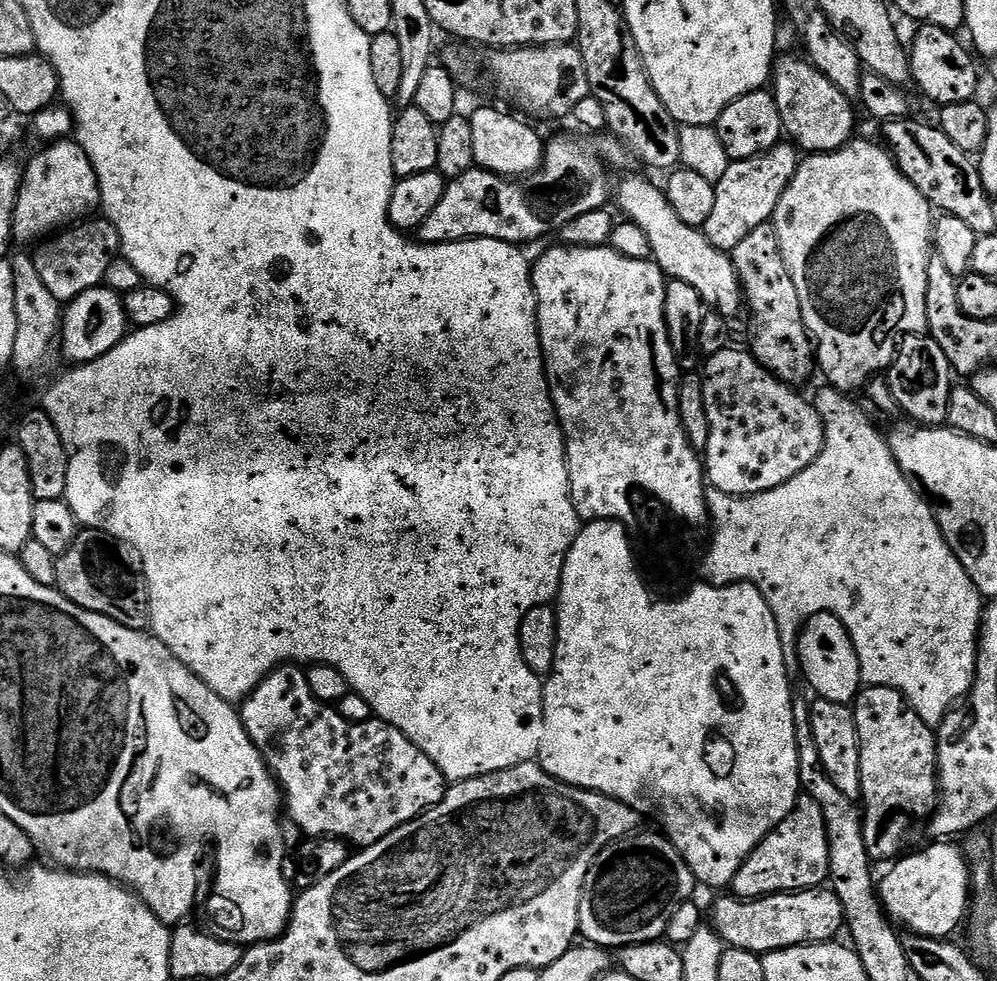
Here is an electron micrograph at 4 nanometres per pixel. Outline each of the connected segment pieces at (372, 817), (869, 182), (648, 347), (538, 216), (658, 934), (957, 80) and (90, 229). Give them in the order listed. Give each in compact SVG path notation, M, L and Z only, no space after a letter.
M303 667L275 668L243 701L239 714L249 738L264 755L268 769L280 785L287 815L288 812L292 815L293 822L305 832L305 837L335 837L357 849L368 848L398 826L442 802L446 791L442 770L438 770L402 730L379 718L361 724L346 722L333 705L324 704L310 694L310 682L306 682Z
M853 139L845 148L837 152L818 152L808 154L796 167L794 178L776 207L774 223L778 230L778 242L782 242L782 258L790 270L790 278L794 278L794 290L798 290L798 302L802 306L804 325L808 327L808 335L814 341L814 356L818 368L824 371L829 385L840 389L845 394L855 393L855 388L863 389L874 374L883 373L891 368L896 359L898 341L905 336L924 334L929 331L930 305L926 302L926 270L934 255L934 209L929 204L918 186L910 182L896 165L891 152L879 143L871 144L868 140Z
M557 243L556 248L548 248L532 264L532 285L536 295L536 321L540 331L540 349L544 355L544 374L548 377L548 389L552 395L552 405L556 407L556 416L560 419L560 429L564 431L564 445L568 451L568 477L572 491L572 505L580 515L581 521L618 520L621 524L631 525L632 488L641 488L660 499L663 506L675 506L676 512L684 512L688 520L700 520L708 515L708 498L706 495L706 477L701 453L693 448L682 430L682 418L678 414L678 386L682 369L676 362L676 355L670 346L668 327L664 317L666 306L666 286L668 280L656 261L649 258L626 258L617 248L587 248Z
M568 136L565 140L548 140L544 149L544 161L540 164L540 167L527 177L521 183L519 179L509 178L506 176L499 176L496 172L488 172L485 168L479 166L472 168L466 174L462 174L458 178L447 181L444 193L442 194L442 202L438 202L438 206L434 206L434 210L430 213L430 218L426 218L426 222L422 222L422 226L418 229L418 240L421 244L449 244L450 242L458 242L459 240L477 240L478 238L494 238L495 240L501 240L507 244L514 244L517 246L528 246L531 240L540 240L543 236L559 233L562 226L566 226L570 222L574 222L574 218L578 218L582 214L590 214L590 210L598 210L604 208L607 205L609 196L610 200L610 188L608 192L608 168L604 165L604 160L609 160L610 163L616 164L620 159L626 155L626 149L619 140L615 138L607 138L608 140L600 140L604 138L584 138L588 140L579 140L576 136Z
M637 830L631 836L623 836L606 846L594 858L590 870L586 874L586 882L582 886L580 899L579 935L585 936L589 945L609 950L619 950L627 944L641 944L651 940L659 940L664 936L666 926L670 922L670 914L678 910L690 899L692 891L698 888L698 881L690 866L682 858L682 854L672 845L667 836L656 832Z
M925 24L919 30L921 32L917 34L916 41L910 44L915 87L920 87L925 98L933 100L936 106L977 99L976 91L980 88L980 72L976 69L977 57L966 47L965 41L960 41L961 37L957 33L947 32L945 28L933 24Z
M89 218L75 226L65 227L35 245L32 256L34 275L39 287L43 291L45 288L54 299L67 302L78 298L78 294L86 294L86 290L101 287L106 270L110 270L110 262L121 255L118 230L108 219L96 219Z

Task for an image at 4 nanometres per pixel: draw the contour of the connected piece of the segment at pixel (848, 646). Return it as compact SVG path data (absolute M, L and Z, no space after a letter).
M823 612L809 618L796 641L795 655L800 656L800 668L819 699L847 705L855 701L862 687L858 654L846 626L834 614Z

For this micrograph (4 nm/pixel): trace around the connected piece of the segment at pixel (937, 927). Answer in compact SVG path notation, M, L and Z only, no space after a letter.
M932 842L921 852L909 851L889 867L893 868L884 877L879 877L880 903L897 925L908 927L909 933L943 940L951 937L951 932L963 922L968 912L970 861L965 849L956 844L959 843Z

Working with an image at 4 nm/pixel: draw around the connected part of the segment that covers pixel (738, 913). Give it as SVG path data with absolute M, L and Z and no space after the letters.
M831 887L808 888L804 892L780 892L776 896L763 896L760 900L738 900L731 894L725 896L712 908L711 927L730 948L750 950L757 954L793 948L799 944L826 944L837 939L845 927L844 907L833 894Z

